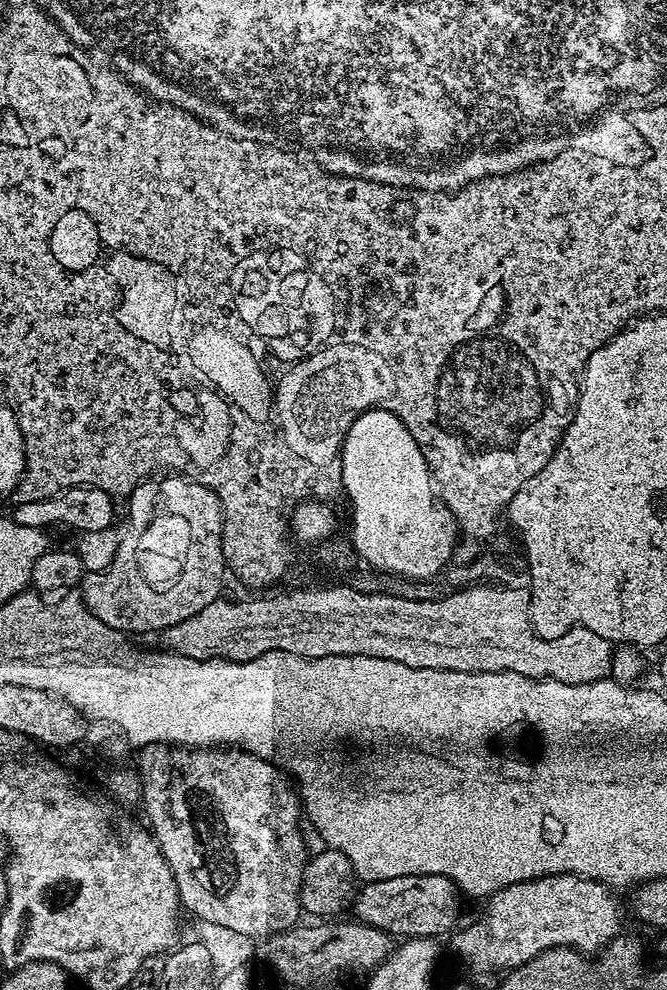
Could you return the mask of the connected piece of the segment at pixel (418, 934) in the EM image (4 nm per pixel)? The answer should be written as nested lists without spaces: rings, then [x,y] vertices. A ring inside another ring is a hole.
[[[403,876],[369,880],[363,887],[354,896],[355,919],[361,924],[380,928],[396,938],[436,938],[439,932],[448,934],[457,927],[462,893],[450,878]]]

